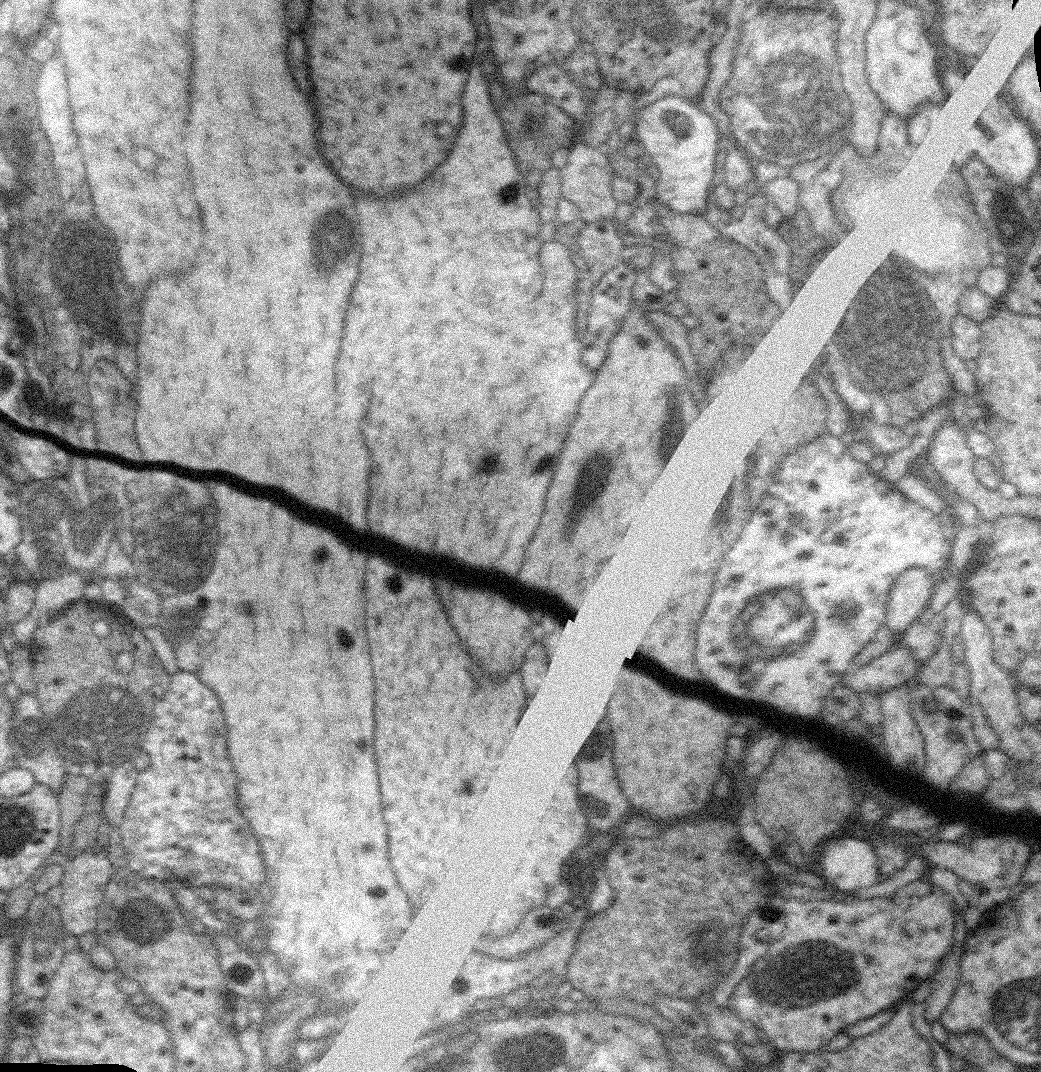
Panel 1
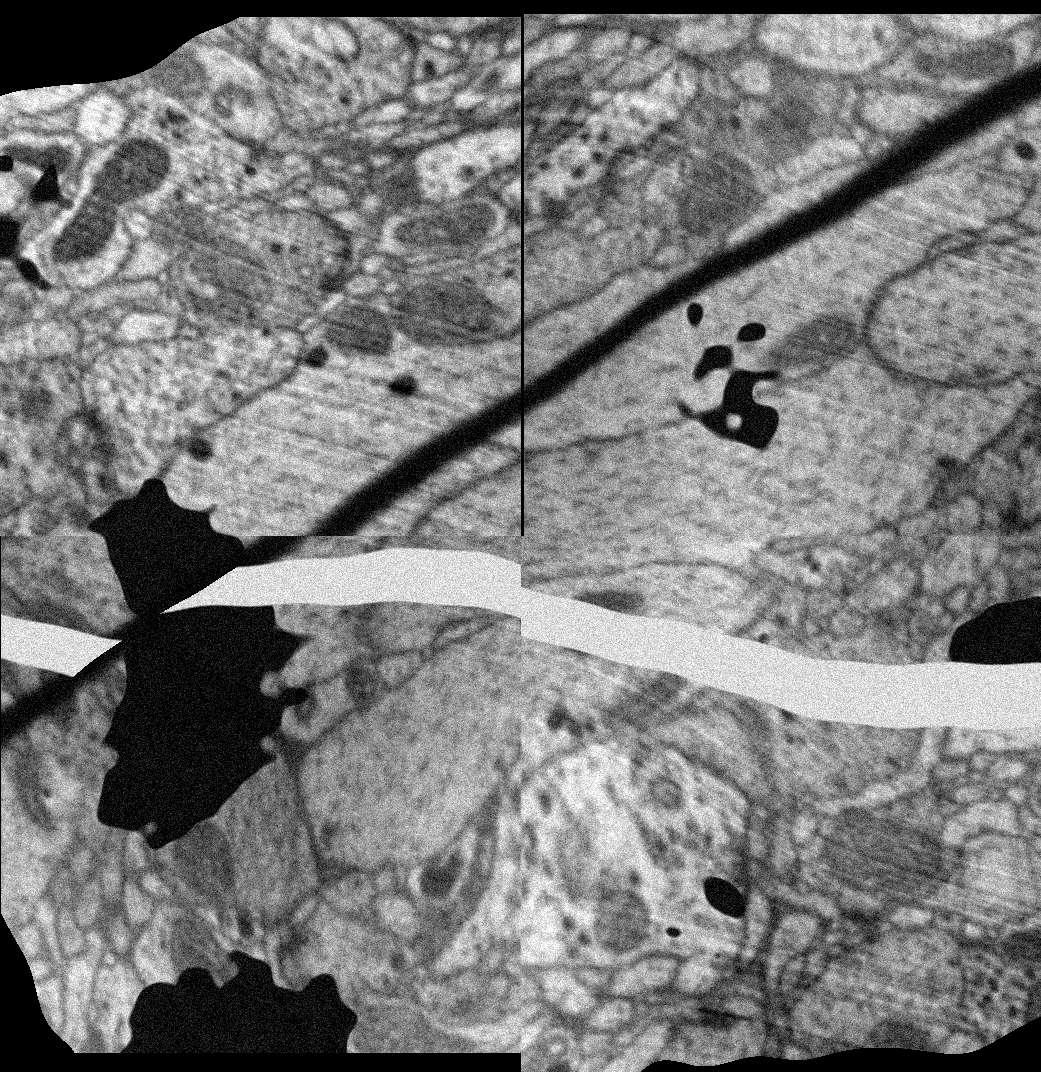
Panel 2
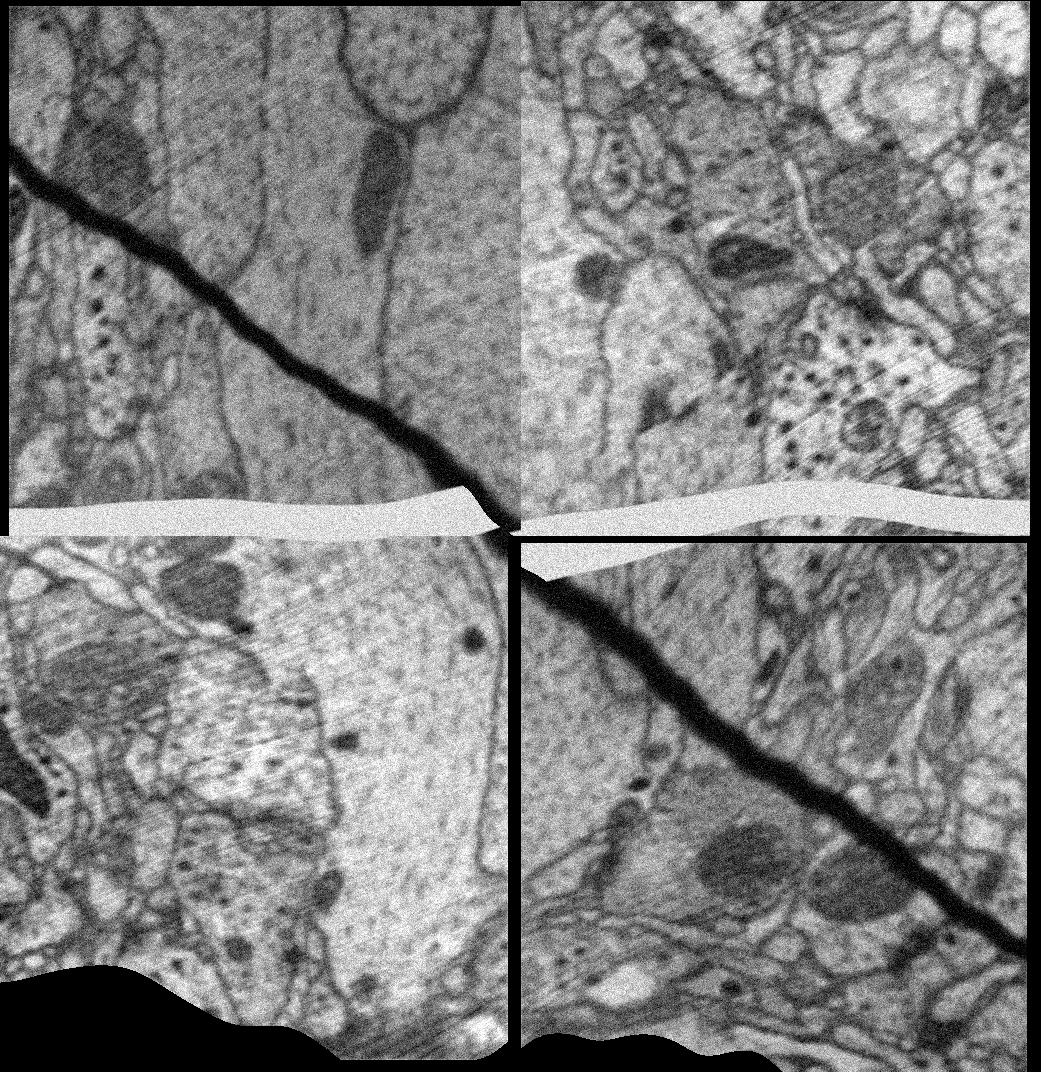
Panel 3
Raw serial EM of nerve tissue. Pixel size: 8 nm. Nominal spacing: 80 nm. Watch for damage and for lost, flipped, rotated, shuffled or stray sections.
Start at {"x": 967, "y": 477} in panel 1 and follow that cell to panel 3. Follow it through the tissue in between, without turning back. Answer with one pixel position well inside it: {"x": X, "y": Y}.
{"x": 939, "y": 288}

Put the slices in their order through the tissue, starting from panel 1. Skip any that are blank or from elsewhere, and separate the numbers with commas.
1, 2, 3

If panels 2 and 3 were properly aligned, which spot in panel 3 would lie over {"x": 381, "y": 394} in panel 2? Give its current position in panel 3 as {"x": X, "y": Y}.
{"x": 300, "y": 583}

